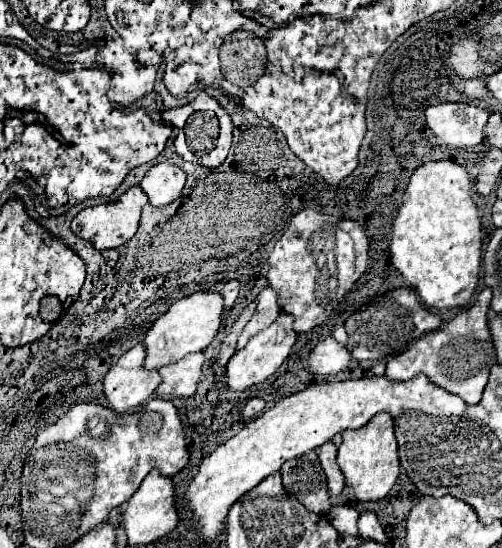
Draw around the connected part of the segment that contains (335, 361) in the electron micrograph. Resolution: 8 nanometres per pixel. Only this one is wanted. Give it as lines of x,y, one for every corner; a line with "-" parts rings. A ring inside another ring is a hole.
331,336
319,342
309,354
309,372
315,376
329,376
345,370
349,366
351,354
345,346
337,344

